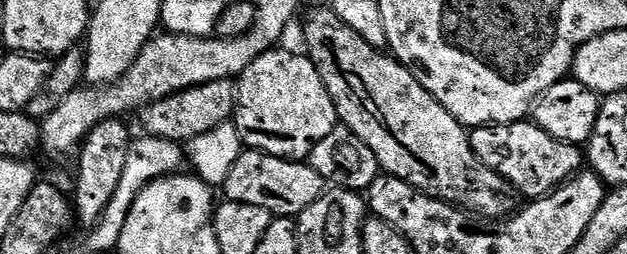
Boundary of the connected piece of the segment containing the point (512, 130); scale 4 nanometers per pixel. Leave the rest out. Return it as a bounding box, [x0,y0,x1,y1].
[469,122,583,198]

